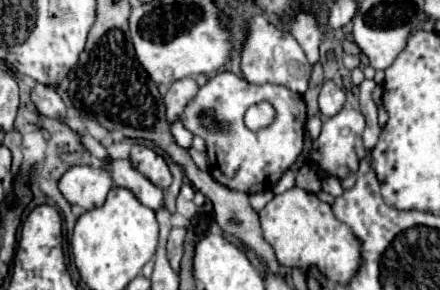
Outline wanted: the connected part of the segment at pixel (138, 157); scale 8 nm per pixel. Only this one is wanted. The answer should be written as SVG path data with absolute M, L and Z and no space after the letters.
M134 145L130 153L130 163L136 167L148 181L152 181L156 187L166 189L172 183L172 175L168 171L166 161L152 149L144 145Z

